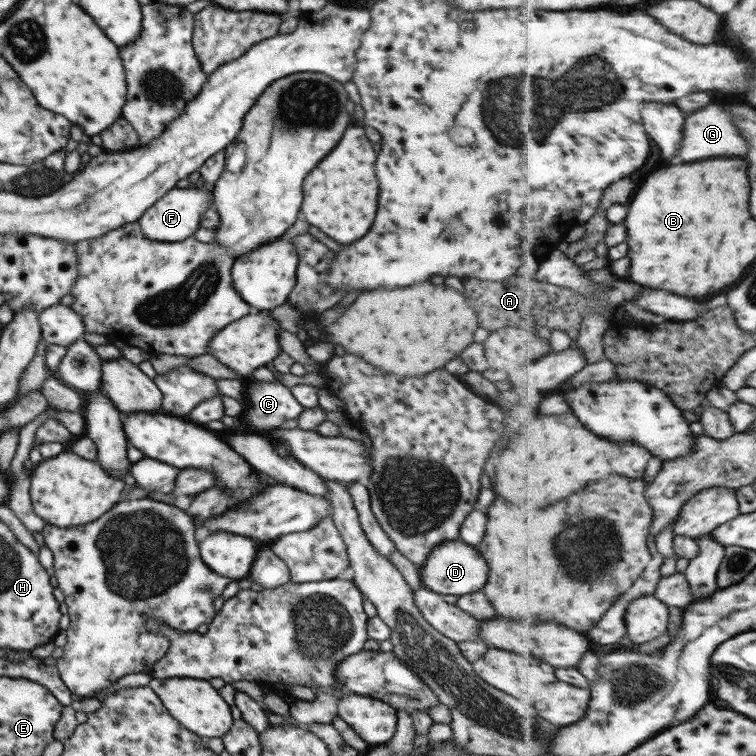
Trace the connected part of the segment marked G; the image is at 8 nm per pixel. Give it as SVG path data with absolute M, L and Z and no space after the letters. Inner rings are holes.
M711 104L695 114L687 116L687 130L683 130L683 150L679 150L677 158L681 162L695 162L705 160L711 156L745 156L749 152L747 140L741 136L739 128L731 120L731 116L717 104Z

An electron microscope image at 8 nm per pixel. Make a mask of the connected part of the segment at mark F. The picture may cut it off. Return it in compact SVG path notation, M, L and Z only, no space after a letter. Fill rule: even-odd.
M175 186L168 190L161 198L155 201L138 218L141 234L147 240L155 242L180 242L191 237L198 230L199 219L212 204L212 190L198 189L195 187Z

